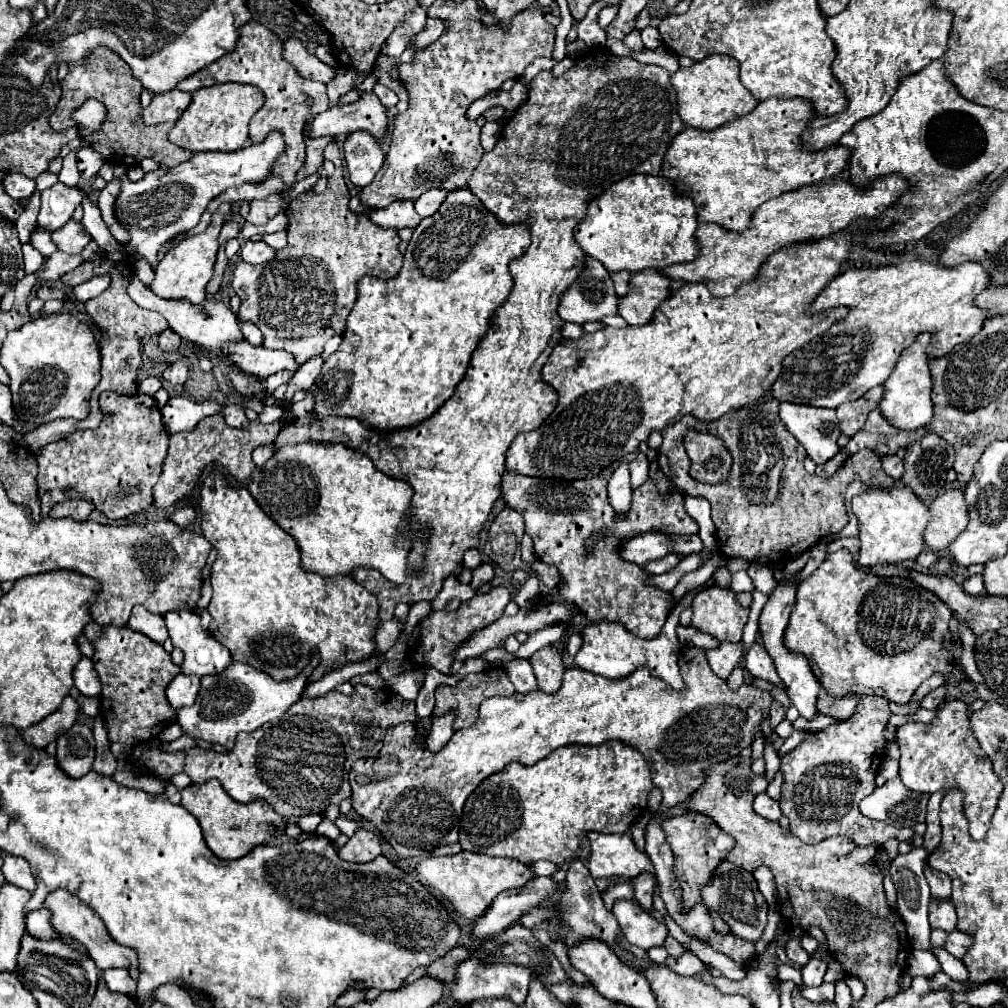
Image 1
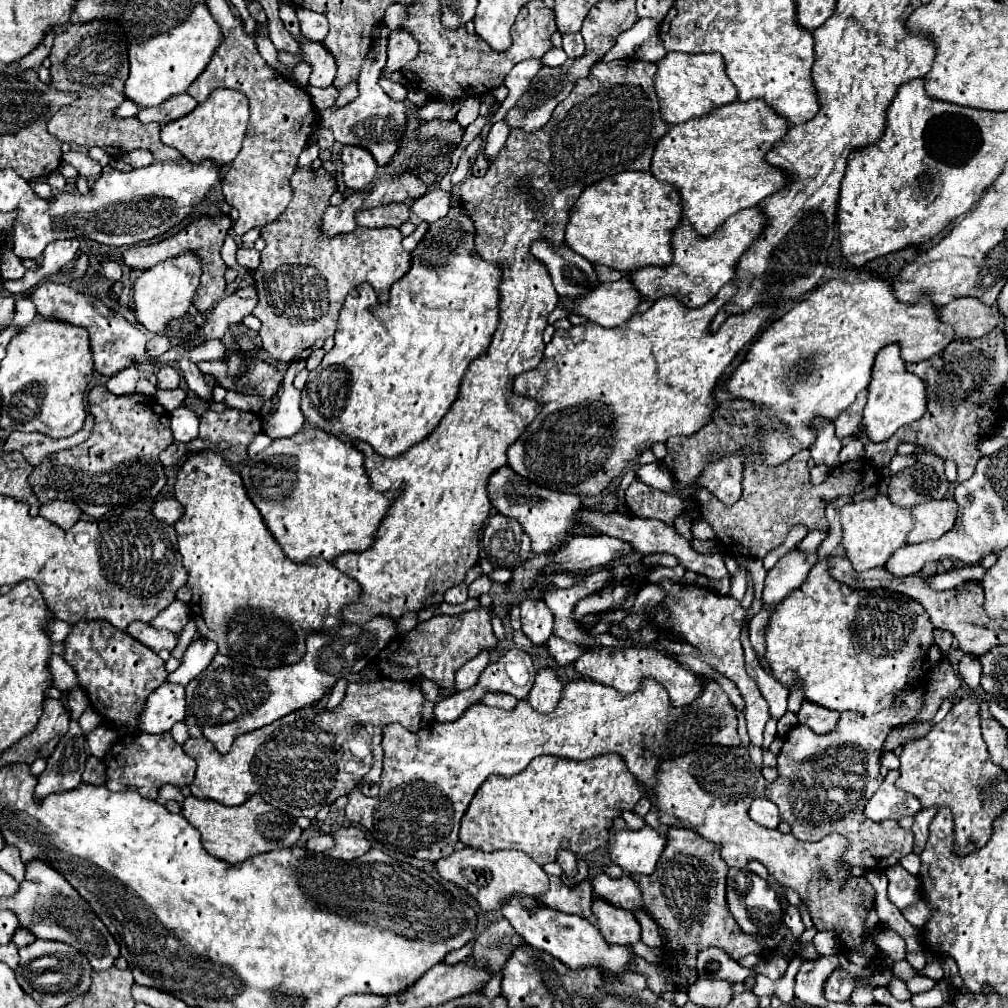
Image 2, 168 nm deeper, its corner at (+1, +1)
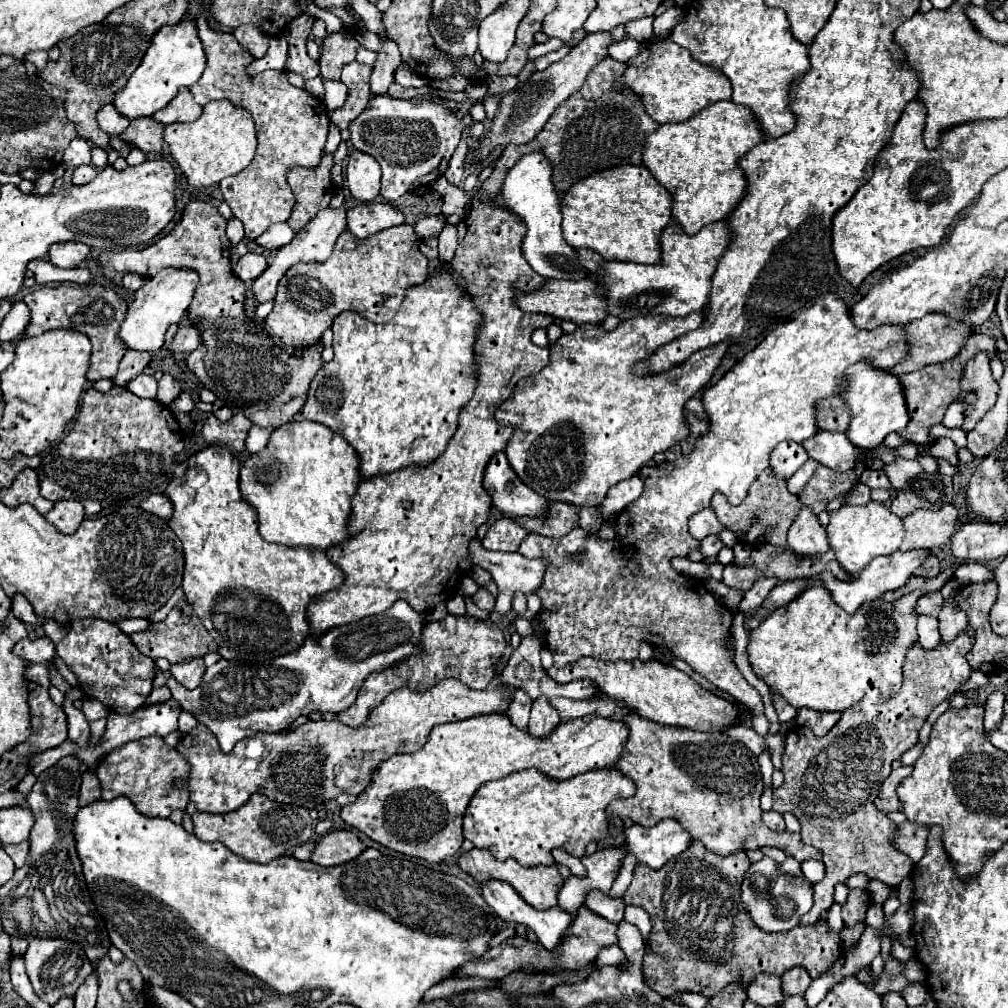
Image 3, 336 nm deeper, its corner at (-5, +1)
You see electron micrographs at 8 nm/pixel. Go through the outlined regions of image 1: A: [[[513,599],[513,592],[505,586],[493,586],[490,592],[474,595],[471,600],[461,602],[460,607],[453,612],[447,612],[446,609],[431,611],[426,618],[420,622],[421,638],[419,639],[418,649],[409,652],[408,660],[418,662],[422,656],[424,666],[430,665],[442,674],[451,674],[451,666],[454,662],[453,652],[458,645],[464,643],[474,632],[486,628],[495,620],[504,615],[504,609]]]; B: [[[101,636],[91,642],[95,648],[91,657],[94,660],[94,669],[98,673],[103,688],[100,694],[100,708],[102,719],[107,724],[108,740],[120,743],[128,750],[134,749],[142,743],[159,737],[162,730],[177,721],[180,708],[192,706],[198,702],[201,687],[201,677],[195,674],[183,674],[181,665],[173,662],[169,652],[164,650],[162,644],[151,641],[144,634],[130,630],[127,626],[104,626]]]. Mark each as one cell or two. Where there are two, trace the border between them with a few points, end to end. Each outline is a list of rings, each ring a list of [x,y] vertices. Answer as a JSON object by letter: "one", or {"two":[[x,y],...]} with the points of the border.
{"A":"one","B":{"two":[[181,673],[178,673],[165,689],[166,700],[177,712]]}}

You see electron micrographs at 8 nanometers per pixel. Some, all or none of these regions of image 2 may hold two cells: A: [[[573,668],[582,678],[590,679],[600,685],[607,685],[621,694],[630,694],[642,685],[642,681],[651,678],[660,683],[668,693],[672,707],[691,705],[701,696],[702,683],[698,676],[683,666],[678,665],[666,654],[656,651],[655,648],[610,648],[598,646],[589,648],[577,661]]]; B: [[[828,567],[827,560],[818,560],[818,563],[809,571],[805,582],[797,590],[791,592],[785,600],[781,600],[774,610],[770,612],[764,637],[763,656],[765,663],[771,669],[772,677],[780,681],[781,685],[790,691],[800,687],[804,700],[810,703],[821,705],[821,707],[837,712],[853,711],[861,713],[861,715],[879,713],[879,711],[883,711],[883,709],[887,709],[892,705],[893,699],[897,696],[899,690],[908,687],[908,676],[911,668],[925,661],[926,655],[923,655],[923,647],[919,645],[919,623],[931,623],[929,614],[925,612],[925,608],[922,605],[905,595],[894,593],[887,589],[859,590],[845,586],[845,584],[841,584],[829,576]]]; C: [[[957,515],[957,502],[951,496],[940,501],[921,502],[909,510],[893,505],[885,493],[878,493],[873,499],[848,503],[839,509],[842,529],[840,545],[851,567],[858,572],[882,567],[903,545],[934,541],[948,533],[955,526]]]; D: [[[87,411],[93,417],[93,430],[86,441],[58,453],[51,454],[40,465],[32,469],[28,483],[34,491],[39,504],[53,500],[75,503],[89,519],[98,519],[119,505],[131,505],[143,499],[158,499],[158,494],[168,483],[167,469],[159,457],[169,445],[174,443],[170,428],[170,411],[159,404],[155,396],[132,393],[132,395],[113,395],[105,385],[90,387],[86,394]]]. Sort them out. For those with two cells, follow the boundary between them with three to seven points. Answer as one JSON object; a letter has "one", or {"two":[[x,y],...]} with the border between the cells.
{"A":"one","B":"one","C":{"two":[[911,510],[910,515],[913,522],[906,535],[906,543]]},"D":"one"}

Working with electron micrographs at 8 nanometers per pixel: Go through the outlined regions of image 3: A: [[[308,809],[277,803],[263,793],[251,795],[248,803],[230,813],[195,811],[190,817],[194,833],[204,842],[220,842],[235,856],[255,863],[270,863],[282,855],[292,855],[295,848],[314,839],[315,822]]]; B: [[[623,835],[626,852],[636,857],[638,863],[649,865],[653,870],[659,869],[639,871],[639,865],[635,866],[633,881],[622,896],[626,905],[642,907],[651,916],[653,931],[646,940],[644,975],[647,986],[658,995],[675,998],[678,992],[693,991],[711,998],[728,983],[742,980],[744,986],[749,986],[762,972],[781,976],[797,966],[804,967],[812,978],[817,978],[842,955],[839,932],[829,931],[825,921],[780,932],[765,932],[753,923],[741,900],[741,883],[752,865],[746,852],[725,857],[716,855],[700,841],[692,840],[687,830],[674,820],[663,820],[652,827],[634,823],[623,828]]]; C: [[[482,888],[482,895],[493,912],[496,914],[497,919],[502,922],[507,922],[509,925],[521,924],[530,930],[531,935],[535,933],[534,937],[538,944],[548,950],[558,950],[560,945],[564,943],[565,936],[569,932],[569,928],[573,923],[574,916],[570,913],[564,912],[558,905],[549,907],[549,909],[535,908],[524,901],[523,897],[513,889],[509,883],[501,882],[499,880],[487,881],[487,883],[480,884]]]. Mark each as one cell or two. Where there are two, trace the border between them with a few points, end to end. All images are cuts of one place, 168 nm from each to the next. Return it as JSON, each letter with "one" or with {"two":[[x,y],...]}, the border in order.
{"A":"one","B":{"two":[[691,839],[685,849],[667,860],[659,869]]},"C":"one"}

